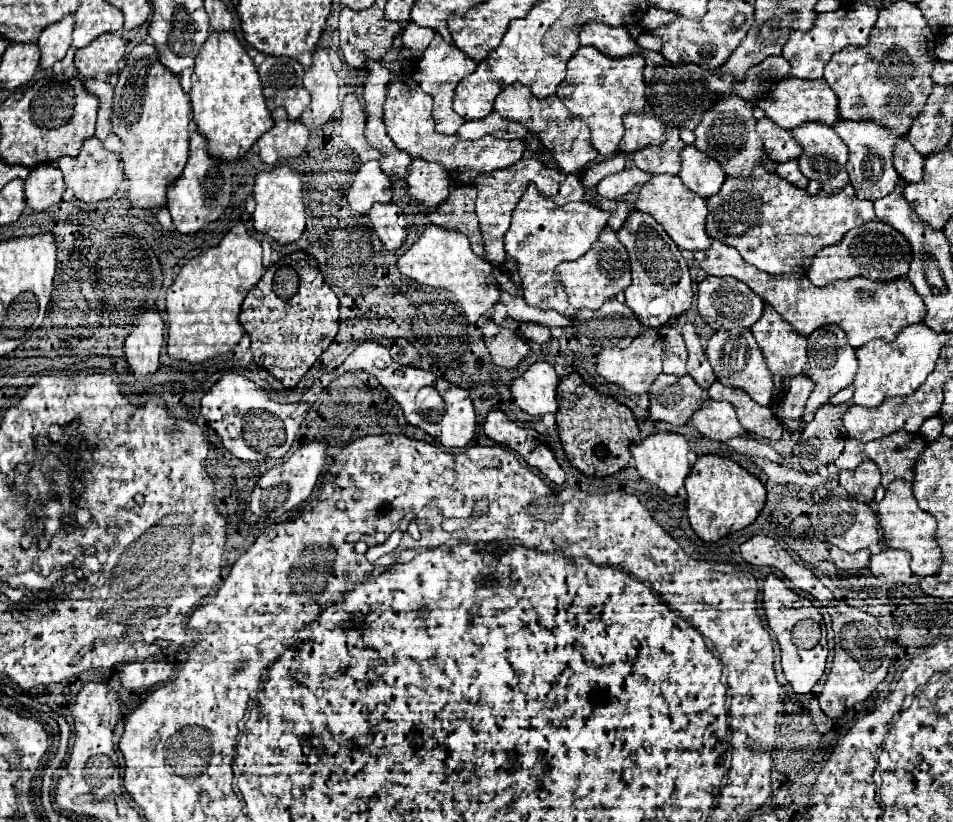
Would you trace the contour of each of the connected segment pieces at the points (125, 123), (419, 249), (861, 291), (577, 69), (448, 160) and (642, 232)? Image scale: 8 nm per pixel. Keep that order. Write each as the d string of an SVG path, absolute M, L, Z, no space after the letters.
M139 43L133 47L115 85L113 131L123 141L121 161L125 177L131 181L127 197L135 207L155 209L167 203L167 185L181 175L187 163L189 121L189 95L183 91L179 77L161 65L155 45Z
M435 225L435 231L427 229L423 235L411 245L409 251L397 261L403 275L431 287L439 287L439 283L449 281L449 291L457 293L457 301L463 305L465 315L471 323L475 323L481 315L489 313L491 307L499 301L499 287L495 285L493 267L475 255L469 247L469 239L463 233L441 229Z
M713 241L709 251L697 251L695 259L709 275L727 275L747 283L763 301L775 307L775 311L783 315L801 335L809 337L817 327L835 323L845 329L849 345L855 349L877 337L891 341L903 327L921 323L927 313L921 295L913 289L913 285L909 285L909 279L905 277L897 281L865 281L865 277L853 277L853 281L835 281L833 285L817 289L801 273L769 275L765 271L759 271L757 267L749 265L731 245L725 245L721 241Z
M579 47L567 63L567 77L557 87L557 97L573 115L579 115L589 123L591 143L603 157L609 157L619 149L623 137L623 115L645 111L643 67L645 61L641 55L611 59L595 47Z
M395 77L387 85L383 121L387 127L387 135L393 139L397 149L407 151L411 157L421 157L425 161L441 163L447 169L449 179L453 183L471 185L475 183L477 175L489 175L495 169L505 169L523 157L525 153L523 141L505 141L497 137L481 137L477 141L465 141L457 135L439 135L435 131L435 121L431 117L431 105L433 97L421 93L421 89L417 89L417 85L413 85L411 79Z
M635 211L629 215L621 231L617 231L617 237L631 257L633 283L625 289L625 303L635 311L637 319L647 327L661 327L665 321L685 313L693 301L689 267L681 249L669 239L661 225L653 217Z

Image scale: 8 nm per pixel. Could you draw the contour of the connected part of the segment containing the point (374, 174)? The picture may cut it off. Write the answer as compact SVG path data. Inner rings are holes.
M367 161L361 165L347 191L347 201L351 209L359 215L369 213L369 209L377 201L379 203L391 201L391 181L383 173L379 161Z

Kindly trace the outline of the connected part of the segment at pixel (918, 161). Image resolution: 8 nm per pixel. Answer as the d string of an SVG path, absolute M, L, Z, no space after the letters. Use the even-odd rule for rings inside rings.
M899 137L895 143L895 153L893 153L893 165L897 173L907 183L917 183L923 177L923 163L925 163L925 157L921 157L921 153L917 153L905 137Z

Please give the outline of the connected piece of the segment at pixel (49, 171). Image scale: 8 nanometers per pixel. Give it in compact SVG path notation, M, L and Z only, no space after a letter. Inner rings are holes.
M43 161L41 165L35 165L25 179L27 205L35 211L49 209L61 201L63 187L65 183L57 165L53 161Z

